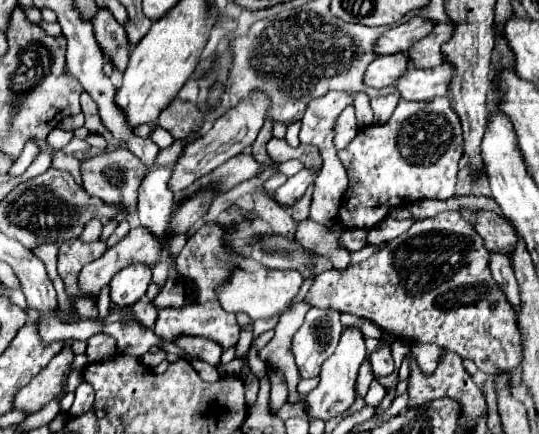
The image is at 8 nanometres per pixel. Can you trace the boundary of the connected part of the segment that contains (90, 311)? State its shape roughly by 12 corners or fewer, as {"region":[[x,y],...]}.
{"region":[[71,298],[81,316],[96,319],[96,303],[88,298]]}

